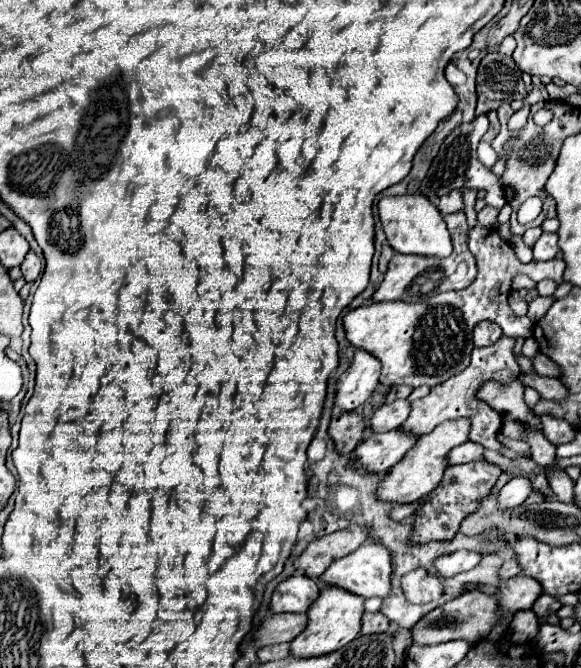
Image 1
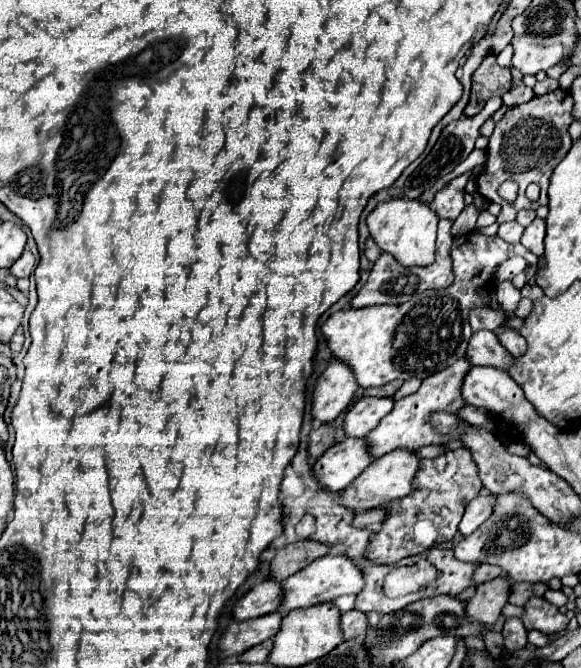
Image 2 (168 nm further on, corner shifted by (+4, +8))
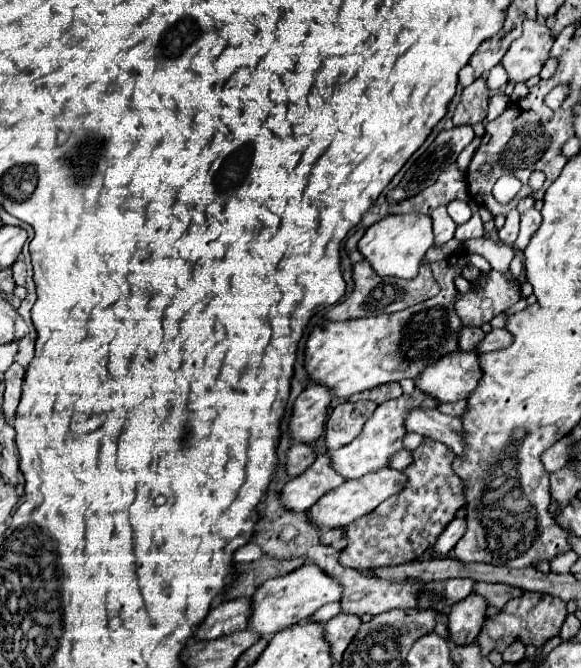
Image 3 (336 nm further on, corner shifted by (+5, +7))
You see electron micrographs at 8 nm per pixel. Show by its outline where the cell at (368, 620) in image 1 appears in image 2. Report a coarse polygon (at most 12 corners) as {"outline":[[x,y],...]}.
{"outline":[[350,610],[340,616],[344,640],[366,634],[366,614]]}

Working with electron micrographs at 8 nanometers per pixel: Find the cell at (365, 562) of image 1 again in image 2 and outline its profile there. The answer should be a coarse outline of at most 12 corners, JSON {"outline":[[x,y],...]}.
{"outline":[[328,554],[288,576],[276,612],[356,594],[362,572]]}

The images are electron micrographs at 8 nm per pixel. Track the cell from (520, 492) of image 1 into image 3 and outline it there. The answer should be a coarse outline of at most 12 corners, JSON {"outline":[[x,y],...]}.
{"outline":[[465,517],[453,519],[433,545],[447,555],[467,531]]}

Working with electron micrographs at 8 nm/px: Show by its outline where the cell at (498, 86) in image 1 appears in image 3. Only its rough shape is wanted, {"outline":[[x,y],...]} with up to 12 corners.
{"outline":[[485,77],[463,89],[453,123],[479,123],[487,117]]}

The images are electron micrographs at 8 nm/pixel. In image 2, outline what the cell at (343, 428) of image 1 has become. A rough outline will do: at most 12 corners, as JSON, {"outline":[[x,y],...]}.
{"outline":[[322,424],[308,442],[310,462],[334,444],[334,428]]}

